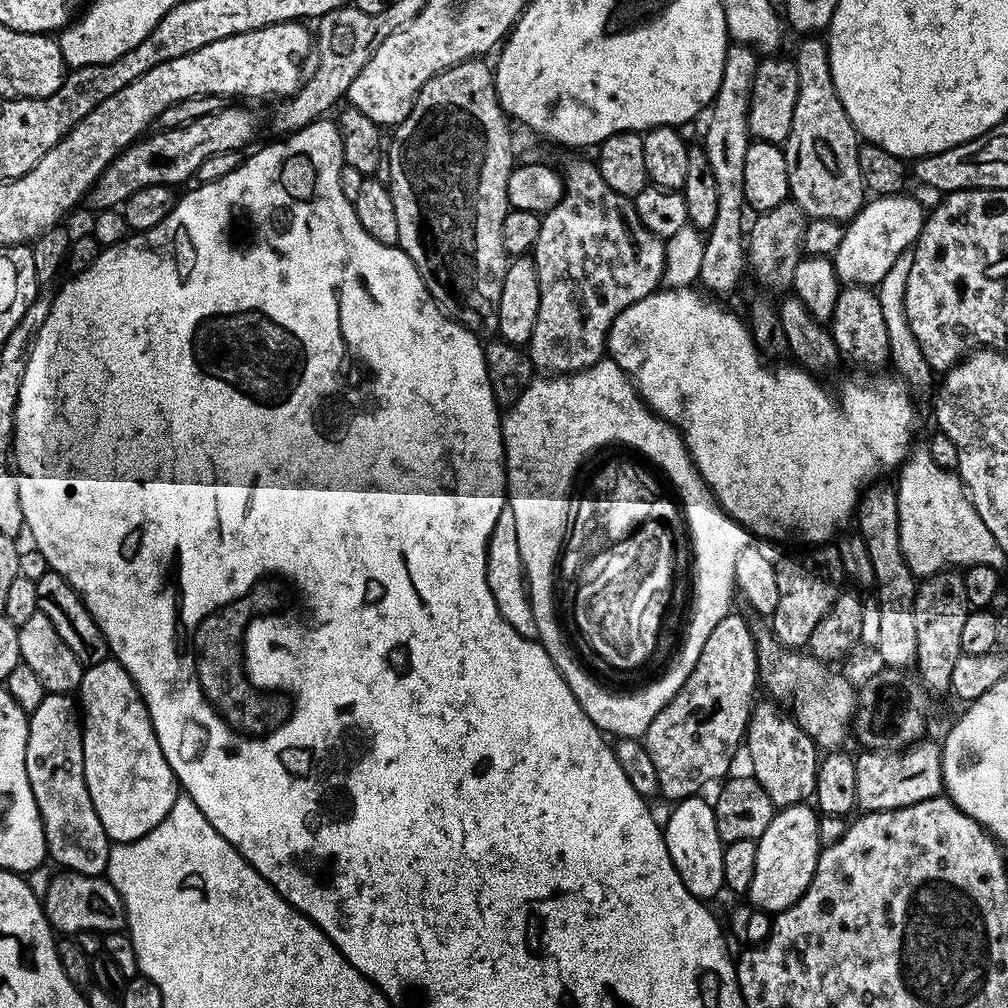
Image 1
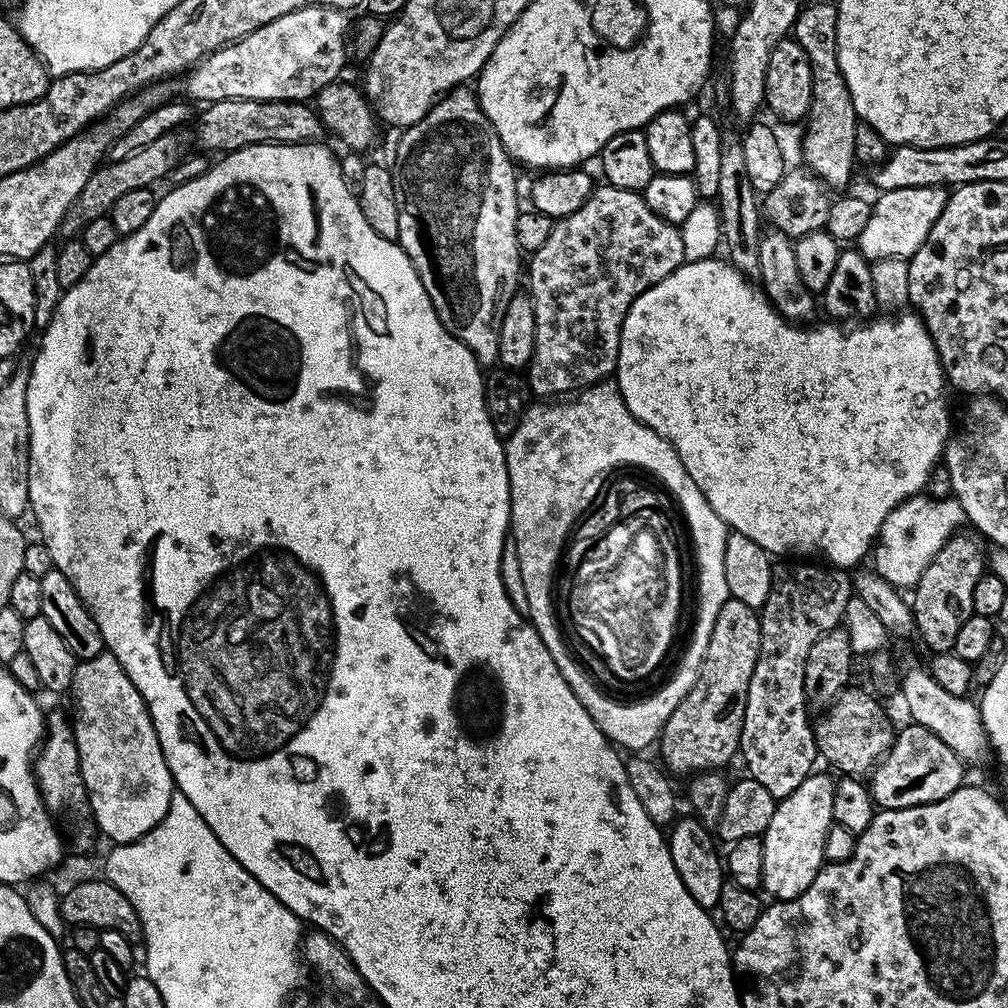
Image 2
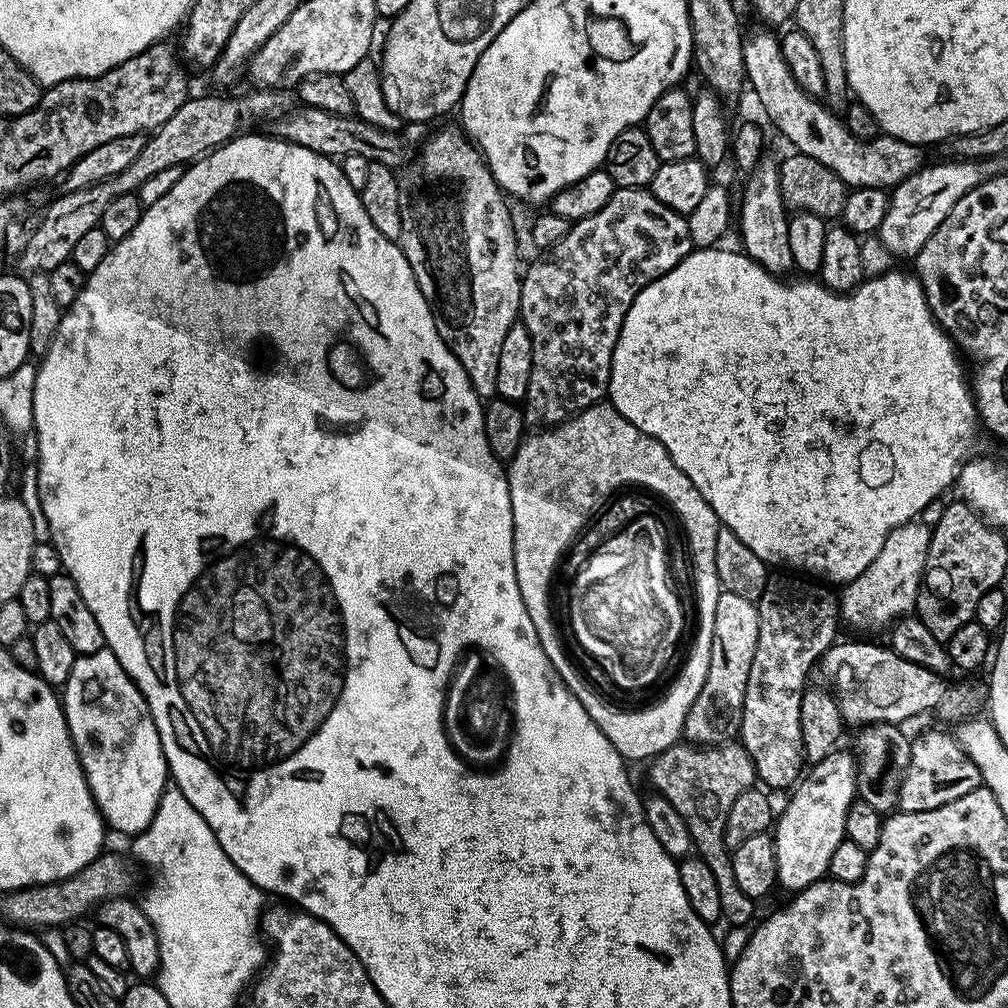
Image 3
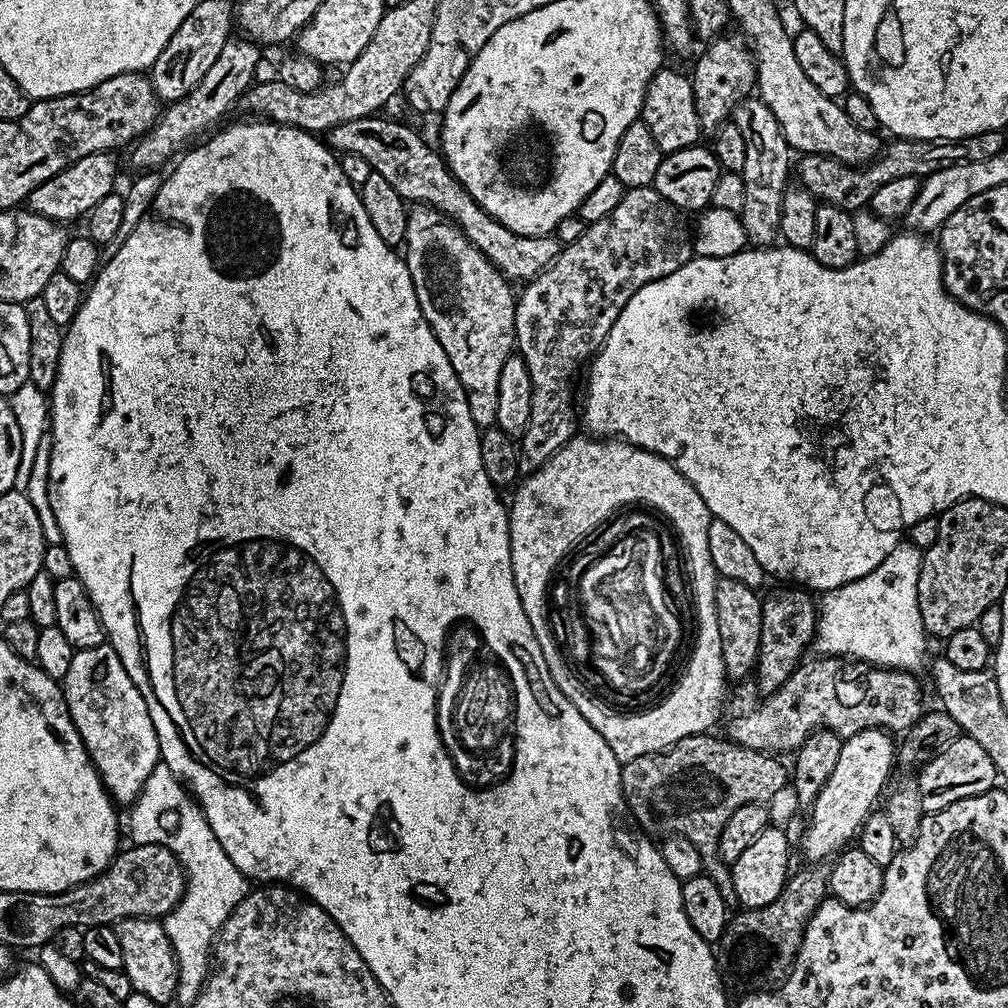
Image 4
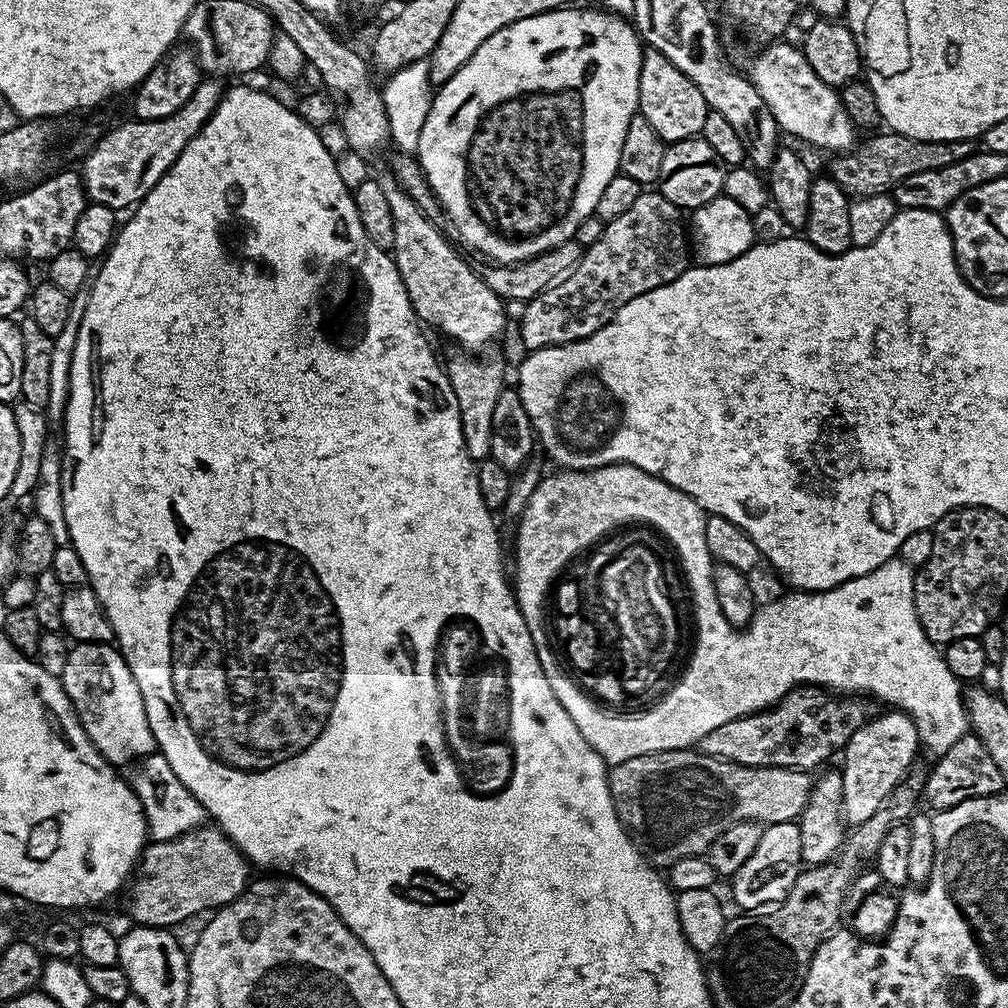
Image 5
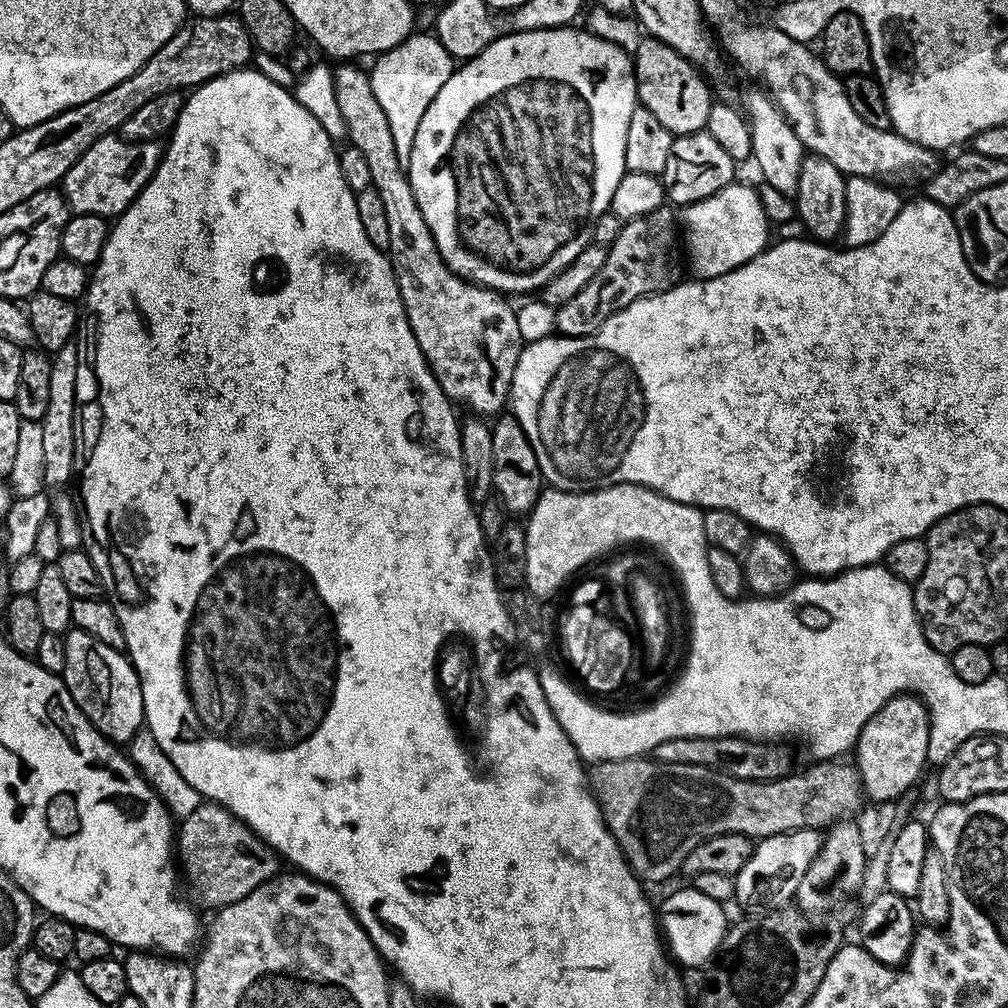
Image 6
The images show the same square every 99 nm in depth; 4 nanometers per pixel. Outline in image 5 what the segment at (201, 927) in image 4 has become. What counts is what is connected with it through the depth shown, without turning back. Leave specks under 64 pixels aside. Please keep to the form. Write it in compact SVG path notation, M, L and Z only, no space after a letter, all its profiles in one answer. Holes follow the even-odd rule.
M159 750L139 761L134 771L136 773L130 776L130 783L140 799L140 805L144 807L148 835L152 840L173 840L205 823L206 813L198 798L194 798L190 790L182 786L178 774L170 770L170 762L166 762Z

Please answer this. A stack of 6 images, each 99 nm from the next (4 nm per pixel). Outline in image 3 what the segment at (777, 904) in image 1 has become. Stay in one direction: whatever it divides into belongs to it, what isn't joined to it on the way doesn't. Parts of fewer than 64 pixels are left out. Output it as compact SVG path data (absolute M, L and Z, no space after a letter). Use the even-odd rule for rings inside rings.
M837 750L822 758L822 762L811 765L799 783L791 789L792 797L789 798L784 813L781 816L779 813L775 821L776 879L781 889L789 888L789 893L795 894L801 888L809 888L816 880L825 879L829 875L828 867L834 850L846 838L846 814L858 796L858 764L853 753L848 752Z

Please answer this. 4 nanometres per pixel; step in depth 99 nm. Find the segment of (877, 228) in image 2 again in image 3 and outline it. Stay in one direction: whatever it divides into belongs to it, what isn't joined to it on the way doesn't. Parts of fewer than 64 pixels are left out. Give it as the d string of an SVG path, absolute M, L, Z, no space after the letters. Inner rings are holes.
M971 160L944 163L948 164L929 163L891 189L886 218L882 218L878 235L893 257L914 258L918 255L922 246L926 246L926 238L930 238L930 234L934 234L934 230L942 226L946 214L954 210L958 198L974 190L974 186L978 186L986 177L995 176L998 172L996 160L985 160L983 163Z

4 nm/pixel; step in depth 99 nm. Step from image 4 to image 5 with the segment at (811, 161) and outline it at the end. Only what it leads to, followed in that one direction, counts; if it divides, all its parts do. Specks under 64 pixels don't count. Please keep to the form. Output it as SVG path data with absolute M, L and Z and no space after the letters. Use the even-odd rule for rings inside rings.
M891 130L869 136L872 137L865 144L859 143L849 151L831 157L831 178L849 198L891 193L895 184L902 182L902 178L910 178L910 174L922 174L925 170L942 170L942 166L950 166L974 151L973 141L970 140L919 140Z

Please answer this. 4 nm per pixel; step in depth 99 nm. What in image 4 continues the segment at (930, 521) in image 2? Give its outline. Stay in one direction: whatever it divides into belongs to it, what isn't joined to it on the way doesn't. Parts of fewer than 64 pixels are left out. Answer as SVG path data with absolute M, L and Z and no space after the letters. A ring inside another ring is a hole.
M911 542L897 544L886 558L870 574L858 578L841 588L833 588L831 592L823 593L818 604L818 619L816 622L816 639L814 648L824 656L852 656L853 661L871 664L877 668L899 668L915 673L916 668L924 664L924 640L926 633L922 614L918 610L918 574L920 573L921 549Z

